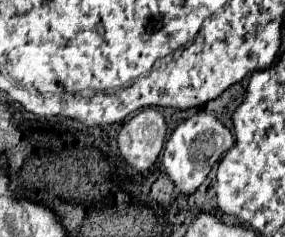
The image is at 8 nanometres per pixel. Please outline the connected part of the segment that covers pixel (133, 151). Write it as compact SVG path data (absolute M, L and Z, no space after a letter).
M146 108L122 126L118 134L118 150L132 168L148 170L164 146L164 136L164 116L154 108Z

